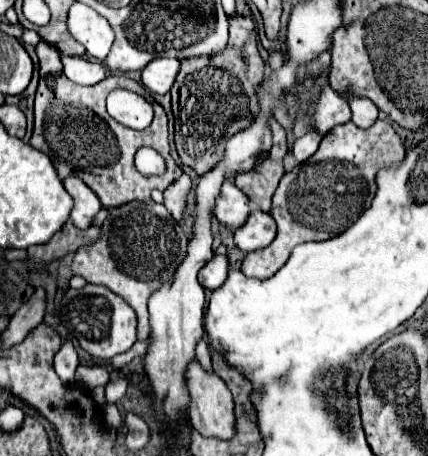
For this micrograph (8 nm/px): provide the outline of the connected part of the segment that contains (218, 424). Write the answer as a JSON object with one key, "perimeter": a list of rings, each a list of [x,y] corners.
{"perimeter":[[[198,361],[188,365],[186,371],[188,389],[192,397],[190,405],[190,425],[202,435],[202,437],[216,437],[216,439],[232,439],[236,435],[236,417],[234,417],[234,399],[226,383],[216,373],[206,373]]]}

